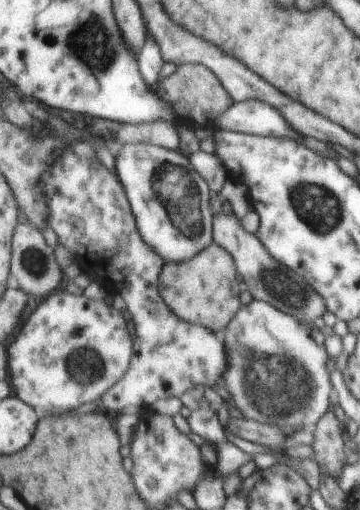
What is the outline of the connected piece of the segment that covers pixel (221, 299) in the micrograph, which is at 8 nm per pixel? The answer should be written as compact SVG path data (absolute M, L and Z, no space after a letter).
M215 242L187 262L166 263L160 282L161 296L165 303L185 321L204 325L216 334L235 318L235 312L239 308L239 286L235 280L233 259Z

